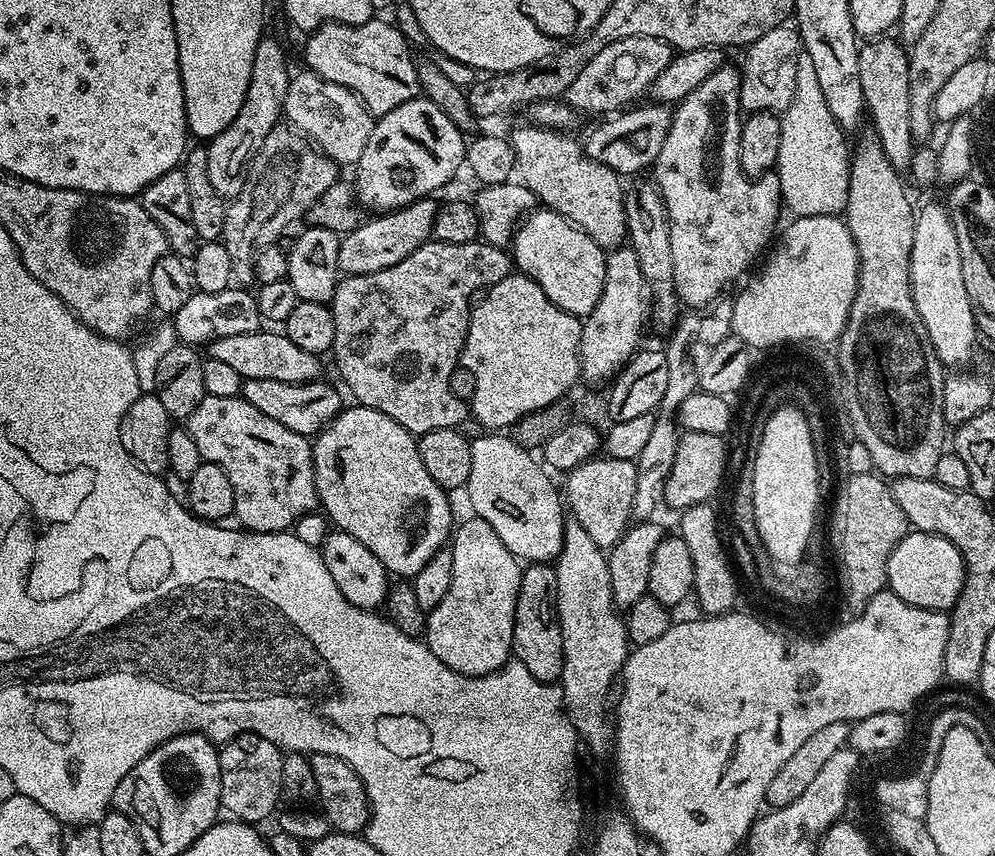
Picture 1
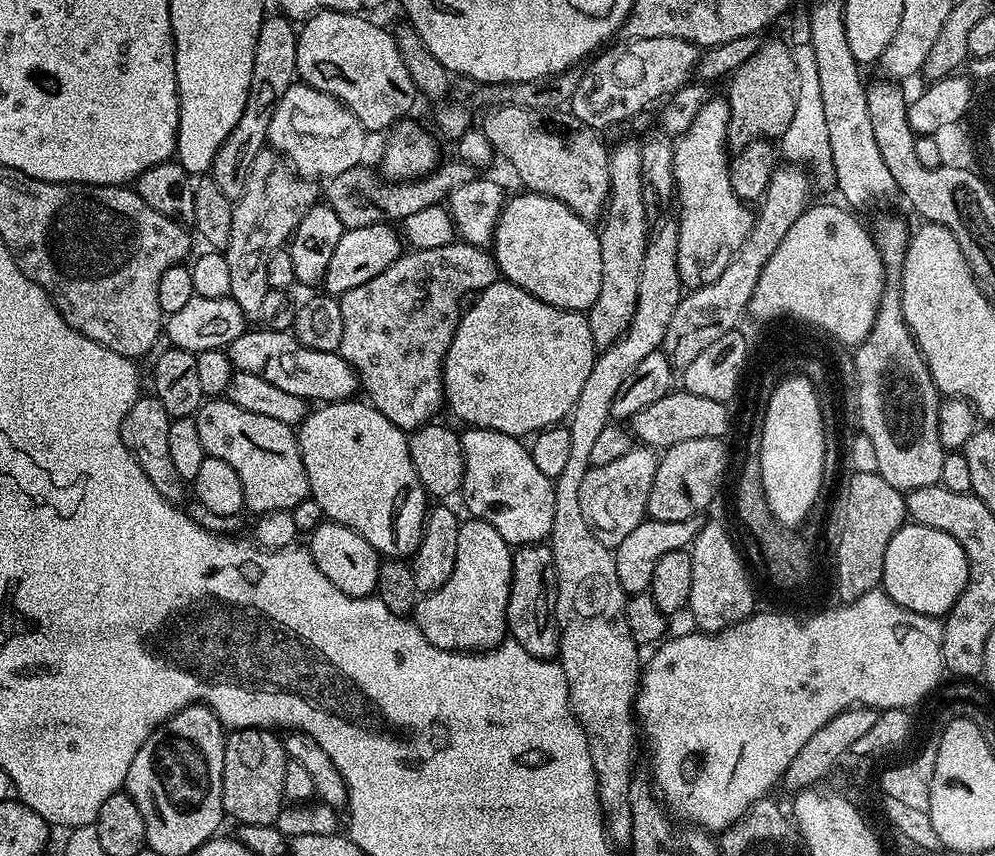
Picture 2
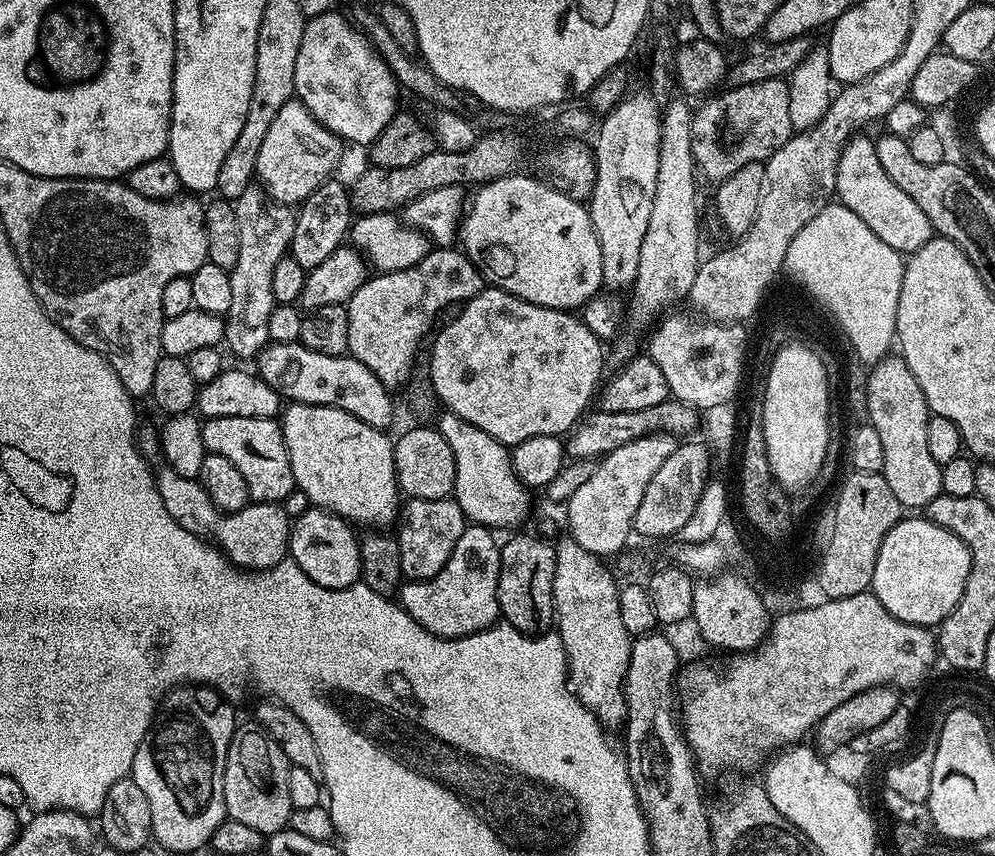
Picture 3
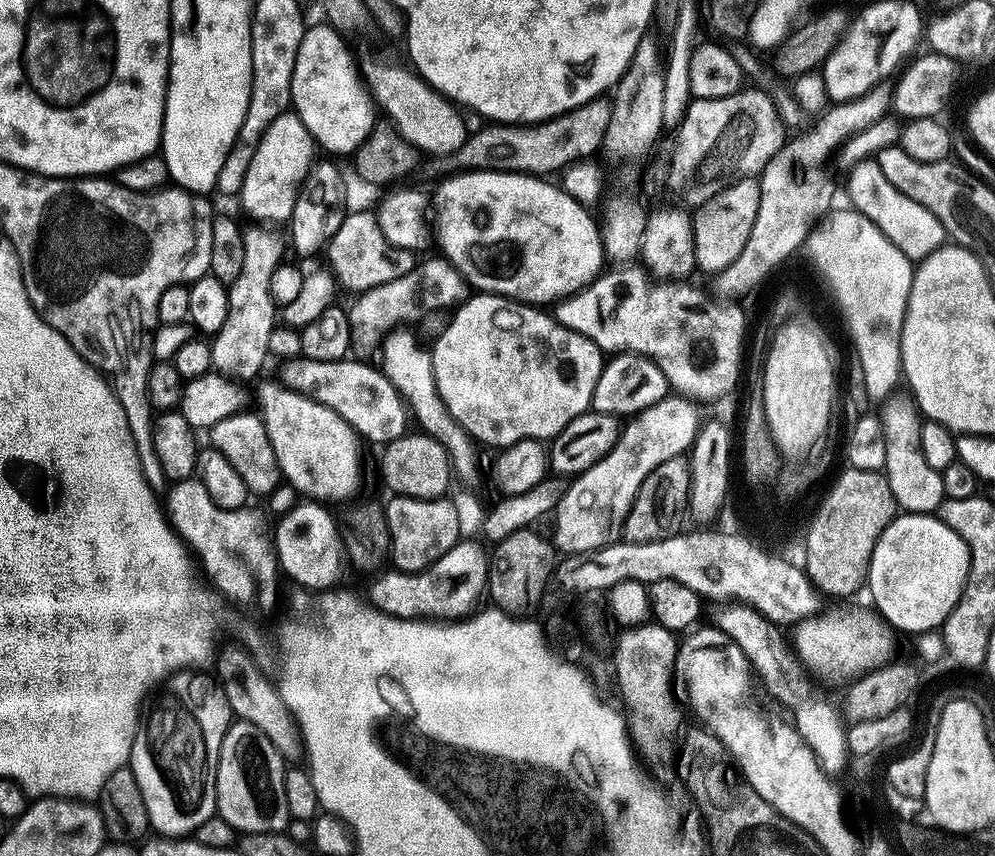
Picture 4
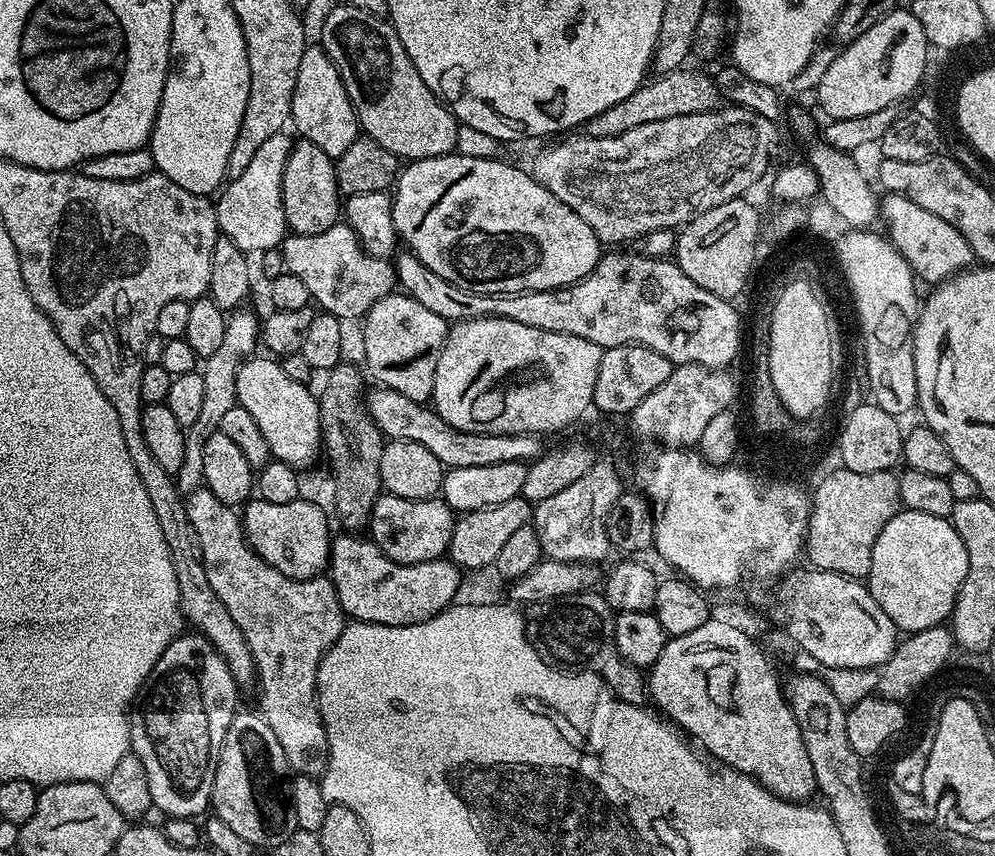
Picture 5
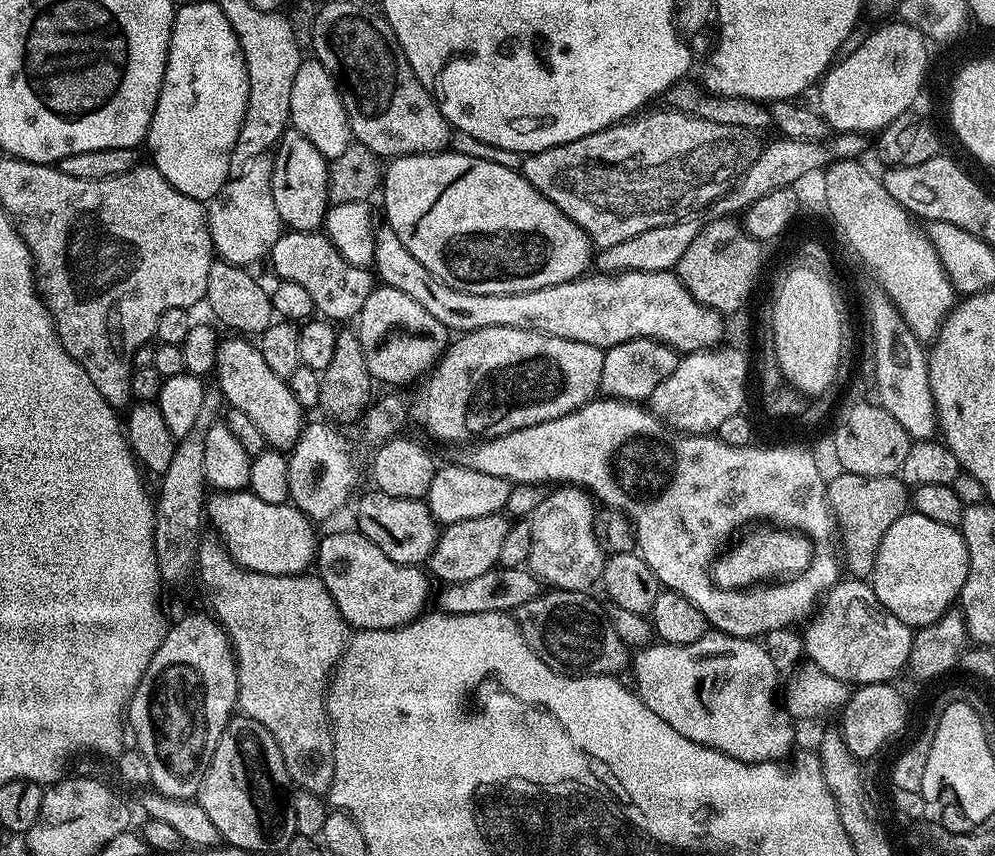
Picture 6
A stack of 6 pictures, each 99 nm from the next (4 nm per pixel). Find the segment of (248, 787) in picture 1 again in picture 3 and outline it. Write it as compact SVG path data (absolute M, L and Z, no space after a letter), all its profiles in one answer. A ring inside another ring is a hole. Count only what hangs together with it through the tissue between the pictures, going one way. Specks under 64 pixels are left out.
M241 727L232 736L232 741L226 754L226 766L224 767L224 810L227 819L237 820L252 829L264 833L265 837L281 832L289 827L289 820L293 812L290 802L290 789L288 784L288 759L282 754L280 747L273 742L259 727Z

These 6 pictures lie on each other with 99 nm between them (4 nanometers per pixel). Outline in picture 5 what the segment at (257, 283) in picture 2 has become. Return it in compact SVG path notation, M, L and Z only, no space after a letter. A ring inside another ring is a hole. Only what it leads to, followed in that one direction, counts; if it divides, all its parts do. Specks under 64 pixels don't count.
M236 310L227 317L228 325L226 334L222 334L222 346L218 346L215 354L210 354L203 361L202 375L204 378L204 393L202 394L202 410L198 414L197 421L193 422L184 434L186 454L182 458L182 466L174 473L175 486L181 493L187 494L196 491L204 482L202 470L202 450L206 446L206 438L210 434L219 432L222 417L237 407L236 399L236 375L244 365L245 360L253 355L252 352L262 340L262 320L258 315L245 310Z

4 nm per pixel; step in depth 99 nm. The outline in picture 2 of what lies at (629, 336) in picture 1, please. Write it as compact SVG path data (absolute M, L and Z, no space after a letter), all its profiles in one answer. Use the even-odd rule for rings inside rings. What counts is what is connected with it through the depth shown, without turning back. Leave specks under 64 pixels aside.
M635 143L613 147L608 157L608 169L612 189L608 191L608 203L598 224L602 290L598 290L598 298L586 312L590 334L600 350L619 340L634 318L638 306L638 278L642 278L642 258L650 234L639 147Z

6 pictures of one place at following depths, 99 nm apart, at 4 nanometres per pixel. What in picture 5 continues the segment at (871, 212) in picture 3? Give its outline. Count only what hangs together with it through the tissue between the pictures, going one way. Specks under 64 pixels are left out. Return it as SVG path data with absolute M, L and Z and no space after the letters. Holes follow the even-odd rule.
M885 195L879 201L878 212L882 217L882 224L884 220L888 227L887 235L892 247L904 257L921 281L943 282L973 267L972 248L957 228L930 214L930 210L922 210L922 206L910 202L910 198Z

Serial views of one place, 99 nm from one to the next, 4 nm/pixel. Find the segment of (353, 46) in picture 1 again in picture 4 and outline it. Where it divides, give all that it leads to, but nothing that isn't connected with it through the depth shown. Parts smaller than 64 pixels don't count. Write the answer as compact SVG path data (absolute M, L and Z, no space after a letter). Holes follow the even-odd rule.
M320 22L307 29L302 38L302 46L298 46L298 58L294 62L294 78L292 79L292 103L291 111L306 126L306 130L311 134L313 141L321 149L324 148L333 157L344 156L355 153L358 146L372 132L377 123L377 109L374 101L368 95L367 87L362 83L362 77L358 71L357 61L348 53L348 48L344 45L345 37L340 32L329 26L327 23Z

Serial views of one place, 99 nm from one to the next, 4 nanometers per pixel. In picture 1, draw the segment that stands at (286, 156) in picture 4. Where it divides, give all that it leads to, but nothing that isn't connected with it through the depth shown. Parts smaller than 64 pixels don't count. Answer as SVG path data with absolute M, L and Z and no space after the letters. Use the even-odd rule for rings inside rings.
M303 70L291 77L284 103L287 123L303 134L319 151L330 157L337 166L354 166L366 150L366 142L372 133L374 117L368 107L349 88L323 80L317 72Z

